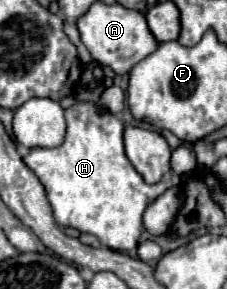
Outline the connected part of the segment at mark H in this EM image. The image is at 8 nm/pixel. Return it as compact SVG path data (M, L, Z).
M76 103L66 109L66 123L66 139L60 147L34 147L24 157L24 163L44 185L58 225L96 235L108 249L134 251L144 231L142 215L146 207L182 179L168 171L158 185L148 185L124 155L124 125L110 113L98 115L94 103Z

